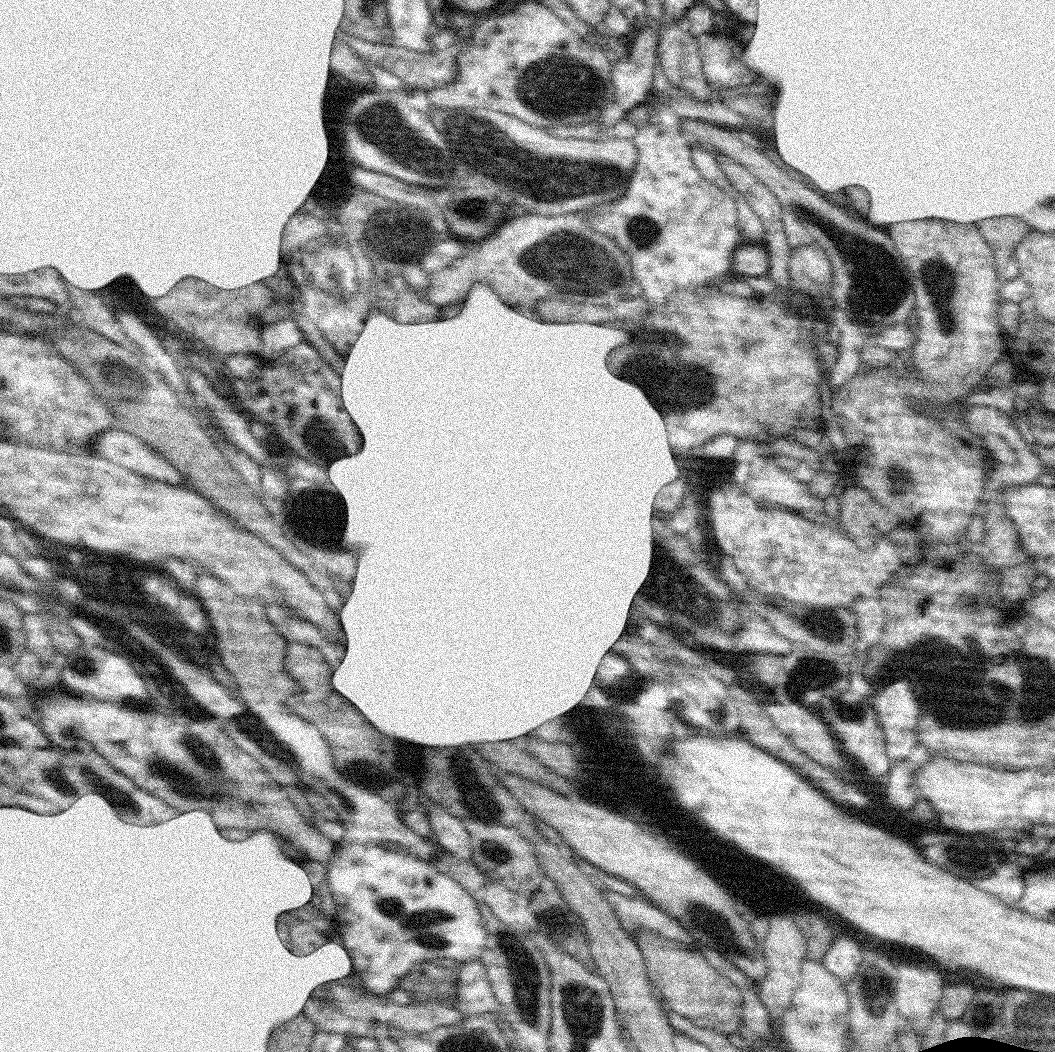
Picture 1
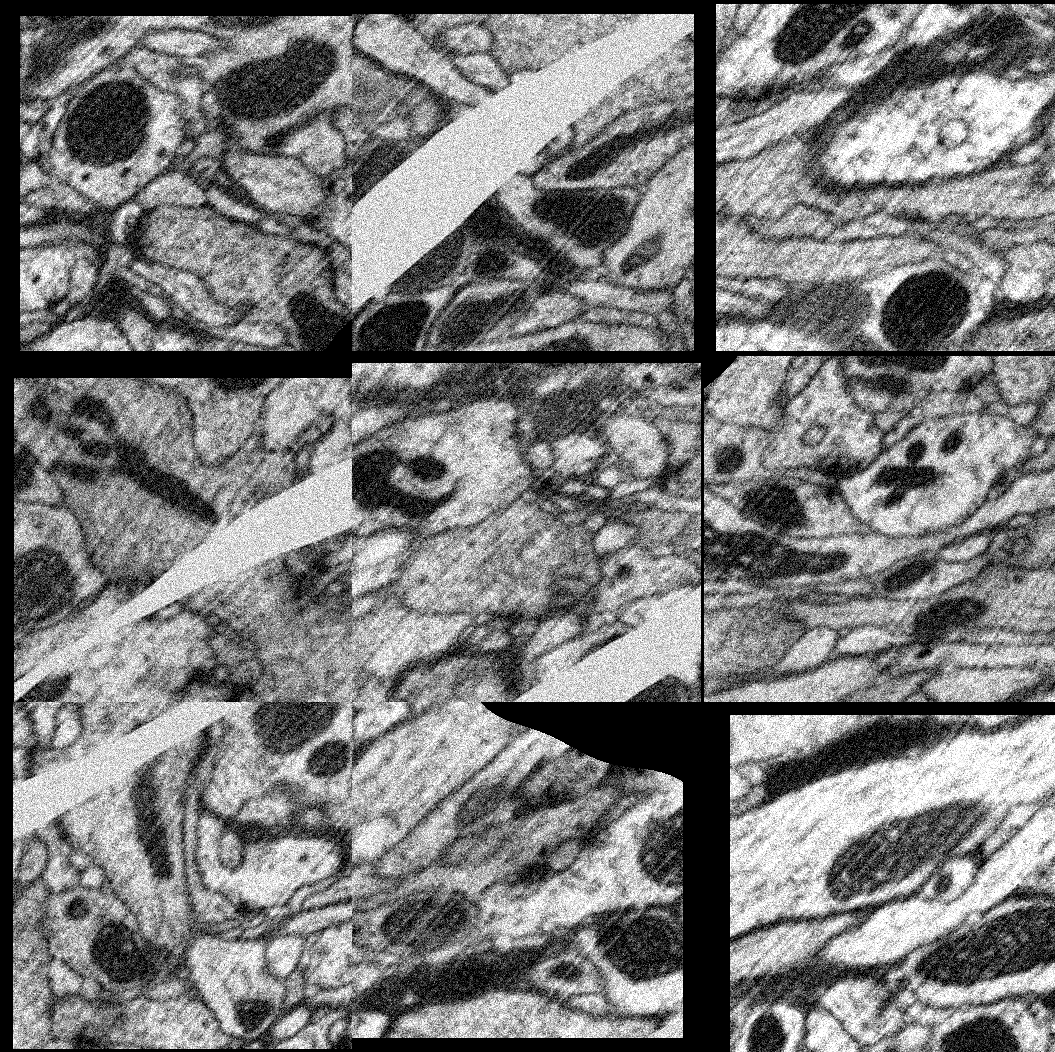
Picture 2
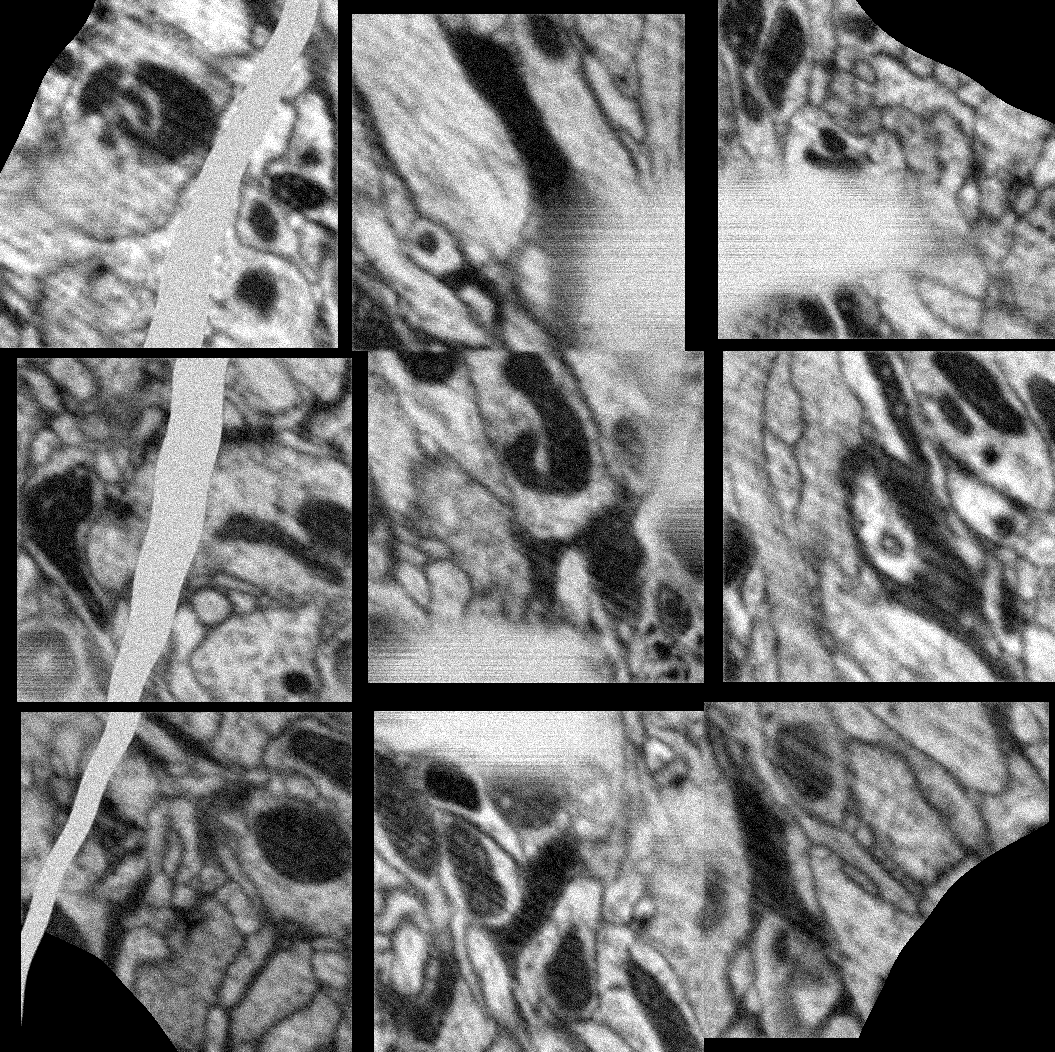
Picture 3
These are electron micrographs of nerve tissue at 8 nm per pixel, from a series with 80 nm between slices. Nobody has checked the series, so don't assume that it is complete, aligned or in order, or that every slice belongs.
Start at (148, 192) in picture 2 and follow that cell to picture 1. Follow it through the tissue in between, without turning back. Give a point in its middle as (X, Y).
(593, 9)

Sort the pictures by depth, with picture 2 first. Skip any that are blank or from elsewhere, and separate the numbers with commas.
2, 3, 1

